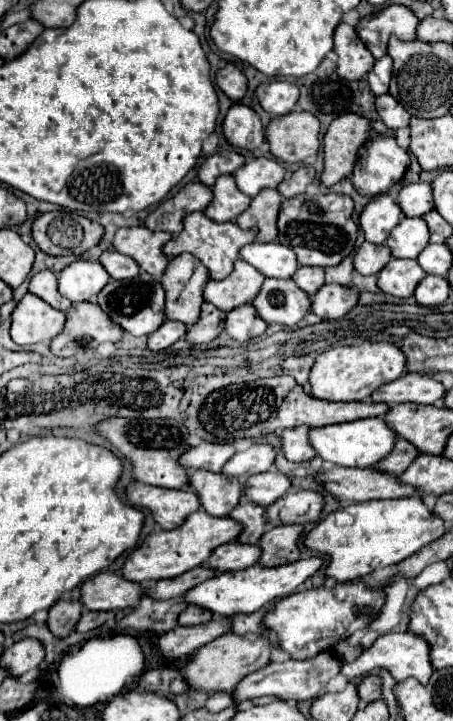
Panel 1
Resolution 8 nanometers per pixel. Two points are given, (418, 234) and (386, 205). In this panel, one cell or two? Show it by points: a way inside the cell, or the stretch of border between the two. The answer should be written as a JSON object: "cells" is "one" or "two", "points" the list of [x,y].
{"cells":"two","points":[[385,244],[385,241],[389,238],[389,235],[393,233],[394,228],[396,228],[396,226],[398,226],[398,224],[403,220],[404,216]]}

